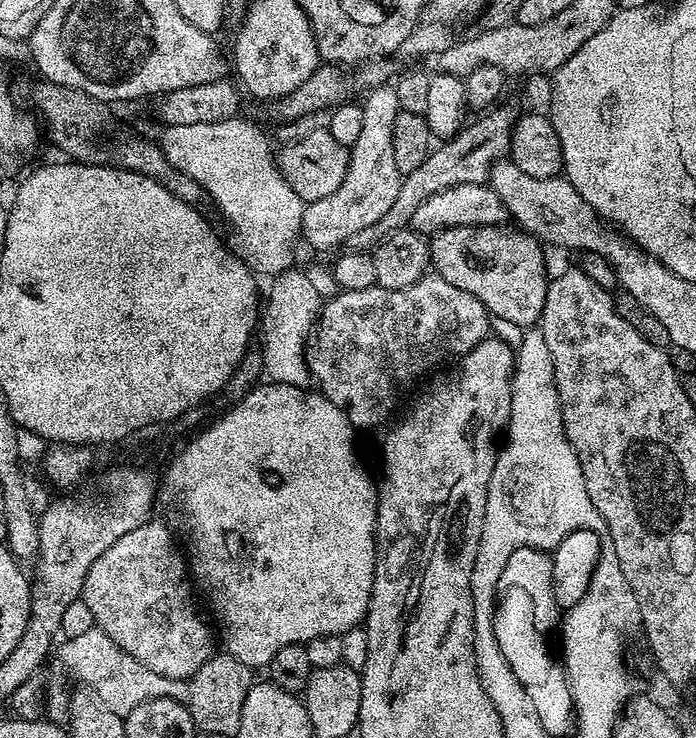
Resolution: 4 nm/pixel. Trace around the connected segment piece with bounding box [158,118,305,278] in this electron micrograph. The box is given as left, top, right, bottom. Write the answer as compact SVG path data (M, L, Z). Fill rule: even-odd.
M240 119L167 126L158 143L170 166L198 182L205 197L216 203L232 227L230 244L236 255L253 273L275 278L293 267L292 255L296 240L298 244L302 236L300 222L305 203L282 178L267 134L252 121Z

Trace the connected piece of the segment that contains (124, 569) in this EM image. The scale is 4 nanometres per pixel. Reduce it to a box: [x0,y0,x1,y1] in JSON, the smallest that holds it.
[82,522,214,681]

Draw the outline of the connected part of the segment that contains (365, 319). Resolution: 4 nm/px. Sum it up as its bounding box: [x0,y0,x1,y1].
[308,274,490,430]

